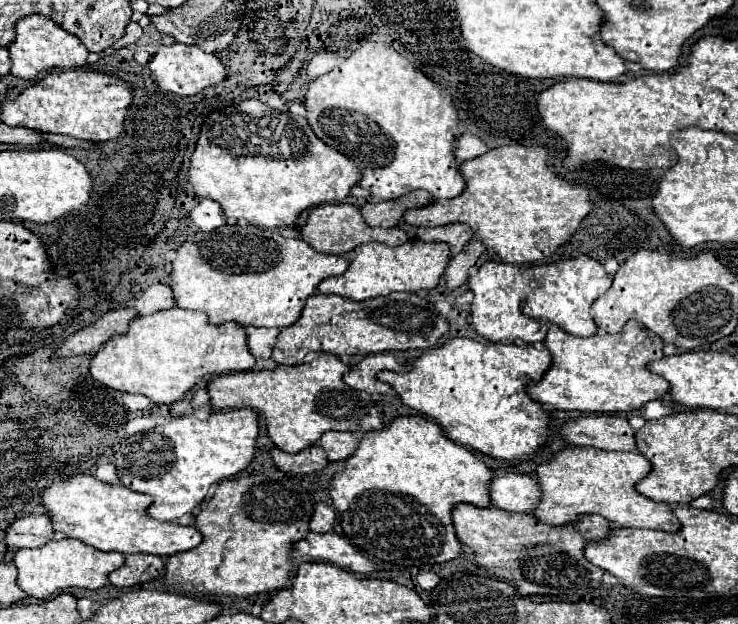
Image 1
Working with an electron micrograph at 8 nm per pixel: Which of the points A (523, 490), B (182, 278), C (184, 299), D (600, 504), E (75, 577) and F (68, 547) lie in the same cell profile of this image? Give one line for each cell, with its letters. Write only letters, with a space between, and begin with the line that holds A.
A
B C
D
E F

